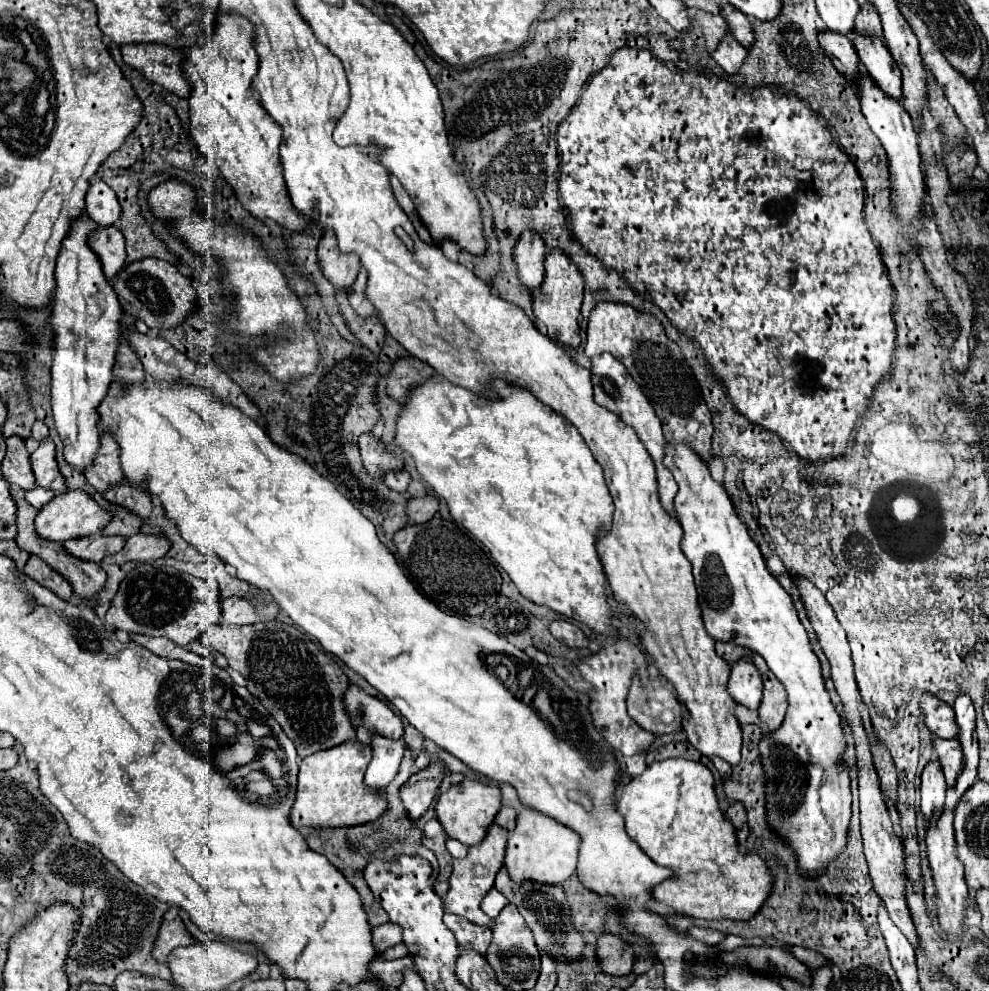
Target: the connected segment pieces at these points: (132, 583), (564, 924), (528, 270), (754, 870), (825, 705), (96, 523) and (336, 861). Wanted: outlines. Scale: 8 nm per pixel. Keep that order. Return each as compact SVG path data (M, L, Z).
M138 564L120 584L118 594L106 614L106 622L116 630L162 636L178 646L186 646L220 618L218 586L184 574L172 566Z
M502 868L496 876L496 888L508 898L510 904L518 906L518 912L524 916L526 924L530 926L540 952L548 954L556 964L560 962L572 964L572 962L582 960L586 940L584 940L584 934L574 924L574 916L568 904L568 894L562 888L562 884L544 884L544 882L534 882L534 880L514 882L508 870Z
M534 232L522 234L514 248L514 262L518 266L518 280L528 290L534 290L544 280L544 254L546 246Z
M668 758L650 764L640 776L622 786L616 808L624 818L628 836L642 848L642 852L656 864L674 870L674 876L654 886L654 900L668 904L676 914L704 920L746 920L760 910L770 892L770 870L758 854L740 852L734 828L726 822L714 796L712 772L704 764L686 758Z
M668 444L664 460L678 482L674 506L680 518L680 526L684 528L682 552L694 568L698 606L702 612L704 628L714 638L714 642L732 642L736 646L758 652L788 692L788 712L782 726L764 734L764 738L760 738L758 742L760 762L766 780L766 824L770 832L782 838L786 846L796 854L800 874L804 878L816 878L846 850L848 826L852 816L850 774L844 760L848 744L844 738L842 716L836 712L836 706L832 704L830 694L824 686L820 660L812 652L808 634L798 620L790 594L768 572L758 544L750 538L744 522L736 516L734 504L726 490L712 480L708 466L686 446Z
M72 490L72 492L56 494L54 500L44 504L42 510L38 512L34 524L36 524L36 534L42 540L66 542L66 540L72 540L72 538L86 538L86 536L96 534L98 530L102 530L106 526L108 520L110 520L110 512L98 508L98 504L86 492Z
M406 750L398 778L394 778L394 782L390 782L392 788L392 802L388 806L388 810L382 814L380 820L364 824L364 826L352 826L352 828L342 828L342 830L328 830L326 834L304 834L308 846L318 852L324 854L332 866L336 866L344 878L358 890L360 898L362 898L362 906L364 908L372 908L374 904L374 896L362 876L362 870L366 866L366 862L370 862L370 858L382 858L384 860L396 860L398 856L404 855L418 855L427 859L433 869L433 874L430 880L432 882L436 879L439 872L439 864L436 856L431 850L426 850L422 846L422 832L416 826L410 826L410 822L406 822L406 812L402 810L402 802L398 802L398 788L412 776L414 772L414 760L410 758L410 752Z

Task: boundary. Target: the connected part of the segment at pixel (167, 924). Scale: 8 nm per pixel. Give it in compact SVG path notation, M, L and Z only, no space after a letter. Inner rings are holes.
M170 908L166 912L166 918L162 922L162 930L160 930L160 936L158 936L158 942L154 946L154 958L158 958L160 962L166 964L170 952L178 946L190 946L194 942L198 942L186 928L184 928L184 922L182 918L178 916L178 908Z

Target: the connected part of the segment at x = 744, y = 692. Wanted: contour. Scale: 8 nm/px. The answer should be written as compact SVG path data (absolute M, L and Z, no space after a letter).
M742 660L732 666L732 674L726 686L728 694L736 704L746 706L748 710L758 710L762 698L762 678L752 662Z

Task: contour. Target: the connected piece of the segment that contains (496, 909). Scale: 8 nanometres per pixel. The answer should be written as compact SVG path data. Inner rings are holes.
M492 888L492 890L486 894L486 898L482 900L482 910L484 910L488 916L496 918L496 916L500 914L500 910L502 910L506 904L508 904L506 898L504 898L502 894L498 894L496 888Z

